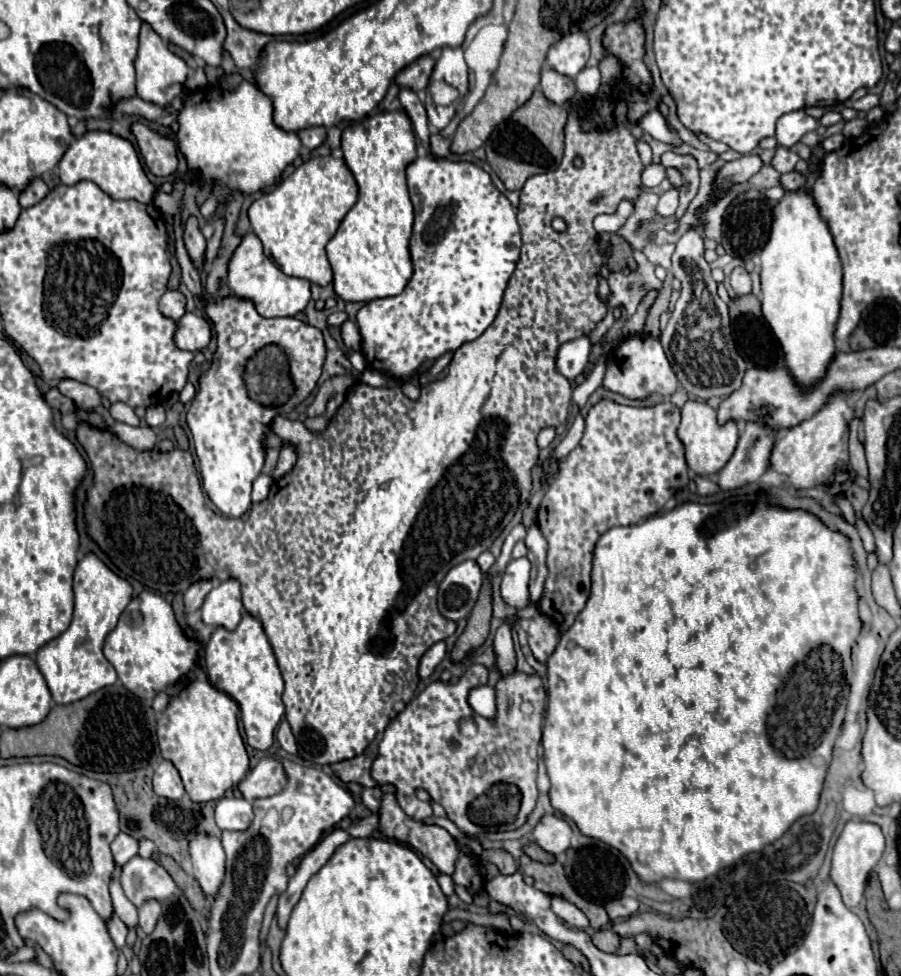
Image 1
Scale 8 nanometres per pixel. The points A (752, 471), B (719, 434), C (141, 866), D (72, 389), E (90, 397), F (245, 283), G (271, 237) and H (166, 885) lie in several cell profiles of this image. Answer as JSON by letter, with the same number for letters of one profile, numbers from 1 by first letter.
{"A":1,"B":2,"C":3,"D":4,"E":4,"F":5,"G":6,"H":3}

